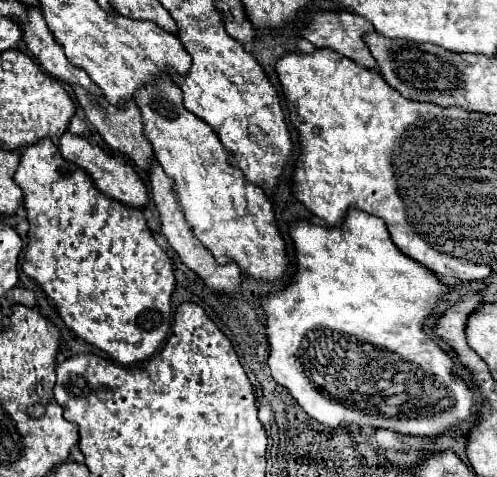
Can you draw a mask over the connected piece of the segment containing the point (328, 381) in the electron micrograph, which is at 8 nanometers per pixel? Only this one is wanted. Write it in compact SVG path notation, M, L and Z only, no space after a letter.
M350 208L346 212L344 224L338 224L338 226L316 226L306 220L294 220L294 222L290 222L290 238L294 242L296 274L292 276L290 284L284 286L282 290L270 292L270 294L260 294L260 302L266 312L266 338L268 338L268 346L270 346L268 366L272 370L272 378L278 384L282 384L296 398L296 402L304 408L304 412L332 428L340 428L344 422L346 426L356 428L356 430L388 428L388 430L394 430L394 432L406 434L406 436L430 436L430 438L436 438L442 432L446 432L448 428L456 426L456 422L470 418L470 408L474 406L474 390L468 388L460 378L456 378L452 374L452 366L454 366L452 358L444 350L440 350L436 340L432 336L428 336L428 332L426 332L426 320L434 314L436 306L440 304L440 296L446 294L450 288L444 282L436 280L436 276L428 268L422 268L418 262L404 256L392 244L384 220L370 216L366 212L360 212L356 208Z

